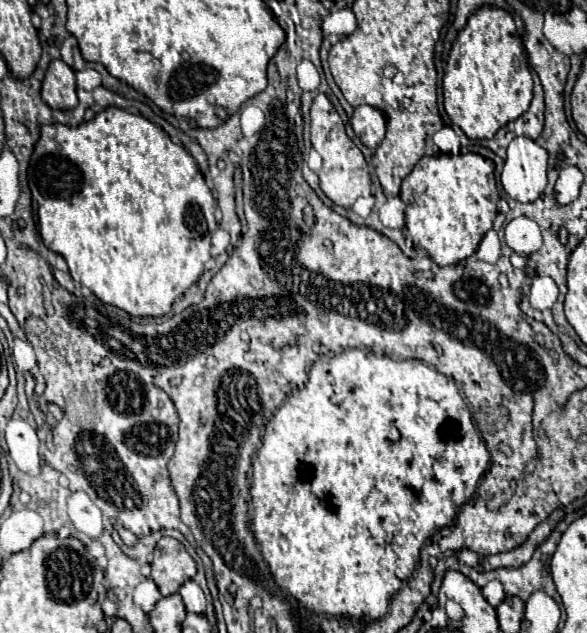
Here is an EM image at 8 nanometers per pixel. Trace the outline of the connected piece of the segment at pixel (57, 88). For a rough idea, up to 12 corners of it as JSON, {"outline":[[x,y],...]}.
{"outline":[[52,60],[42,100],[52,110],[78,106],[74,70]]}

